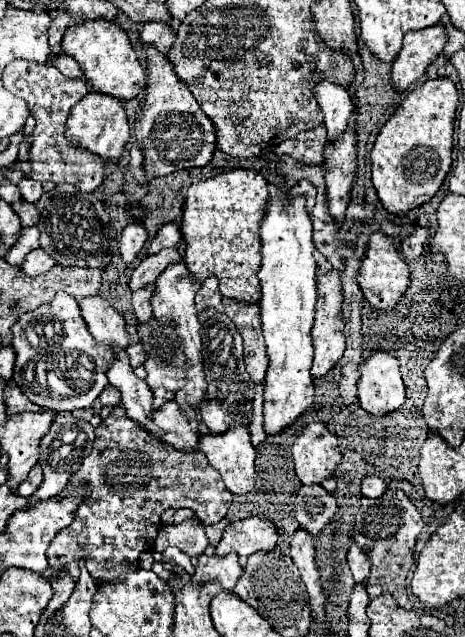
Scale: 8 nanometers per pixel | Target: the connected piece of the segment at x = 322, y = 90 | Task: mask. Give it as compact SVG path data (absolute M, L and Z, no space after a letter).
M325 78L313 86L313 96L325 114L327 136L333 142L347 128L349 116L353 114L353 108L355 108L353 100L343 86L333 84L331 80L325 80Z

